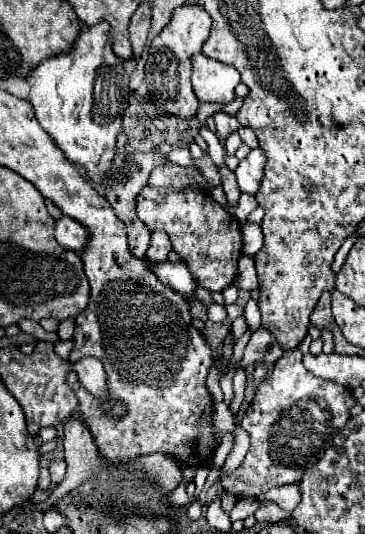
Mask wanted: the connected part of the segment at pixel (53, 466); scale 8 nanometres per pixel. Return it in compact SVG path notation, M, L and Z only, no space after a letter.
M49 460L49 474L51 474L51 482L61 482L65 478L65 468L67 464L63 460Z

